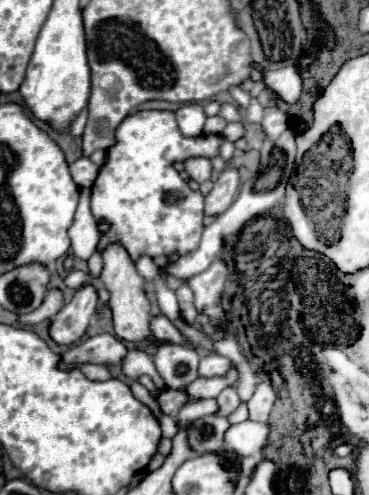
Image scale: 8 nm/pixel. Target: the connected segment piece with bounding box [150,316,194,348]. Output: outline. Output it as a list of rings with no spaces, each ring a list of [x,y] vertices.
[[[154,316],[152,318],[152,334],[160,340],[160,342],[172,342],[172,344],[180,344],[180,346],[194,346],[166,316]]]

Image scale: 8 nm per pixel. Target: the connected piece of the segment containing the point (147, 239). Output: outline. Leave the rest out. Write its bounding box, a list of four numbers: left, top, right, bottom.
[92,110,224,262]

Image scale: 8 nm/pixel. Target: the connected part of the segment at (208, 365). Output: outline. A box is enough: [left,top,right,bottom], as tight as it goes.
[200,354,232,378]

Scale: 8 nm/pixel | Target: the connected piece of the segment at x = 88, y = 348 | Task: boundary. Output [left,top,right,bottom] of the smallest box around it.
[60,334,126,370]

